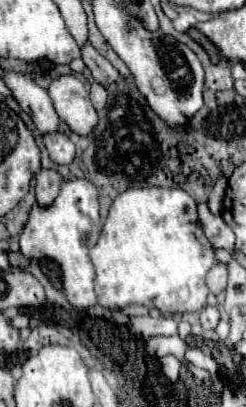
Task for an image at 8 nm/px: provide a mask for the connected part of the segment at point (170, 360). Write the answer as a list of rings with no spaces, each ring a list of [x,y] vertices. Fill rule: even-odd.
[[[167,355],[167,357],[161,357],[159,361],[161,361],[161,371],[165,373],[165,377],[171,381],[177,381],[179,379],[179,367],[181,367],[179,359],[173,355]]]

